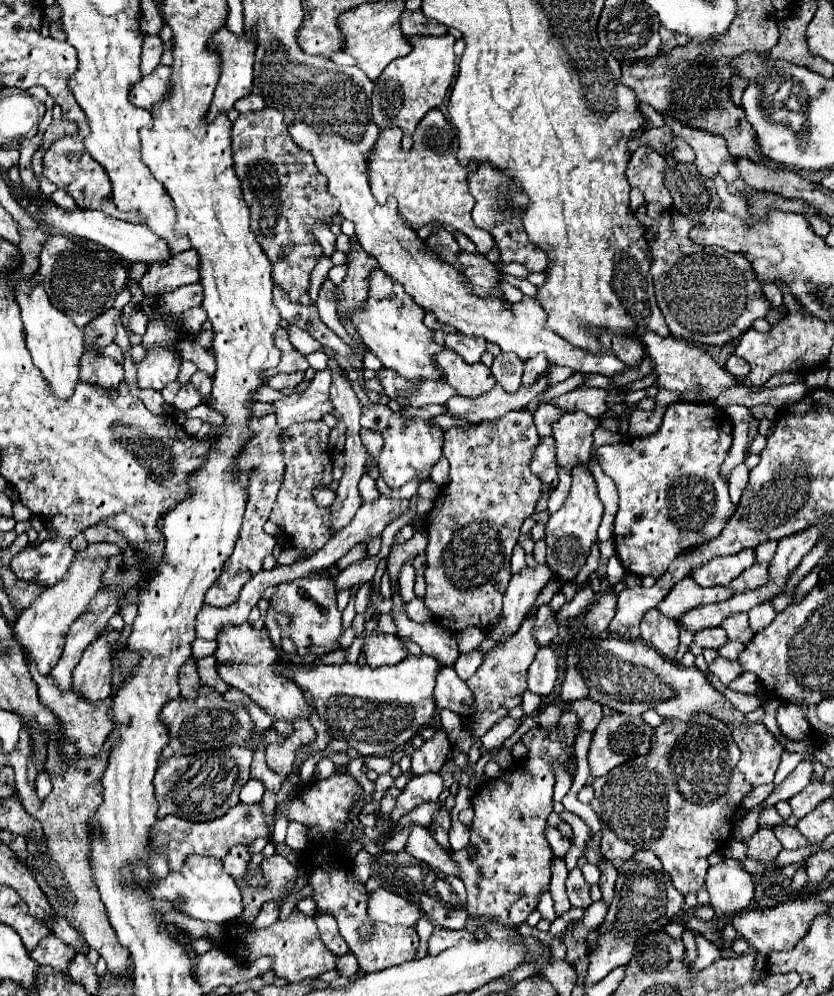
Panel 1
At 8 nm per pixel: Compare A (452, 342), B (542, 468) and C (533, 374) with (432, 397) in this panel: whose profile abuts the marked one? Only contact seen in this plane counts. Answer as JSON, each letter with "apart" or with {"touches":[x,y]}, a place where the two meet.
{"A":"apart","B":"apart","C":"apart"}

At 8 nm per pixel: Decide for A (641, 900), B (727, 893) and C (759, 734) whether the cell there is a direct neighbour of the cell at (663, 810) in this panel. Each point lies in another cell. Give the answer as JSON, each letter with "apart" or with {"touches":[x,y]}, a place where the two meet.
{"A":{"touches":[662,866]},"B":{"touches":[706,875]},"C":{"touches":[739,758]}}

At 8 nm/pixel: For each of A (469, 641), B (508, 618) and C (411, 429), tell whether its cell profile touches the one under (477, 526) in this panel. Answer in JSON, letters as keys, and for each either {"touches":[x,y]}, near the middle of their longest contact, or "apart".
{"A":{"touches":[472,626]},"B":{"touches":[502,605]},"C":{"touches":[443,442]}}

